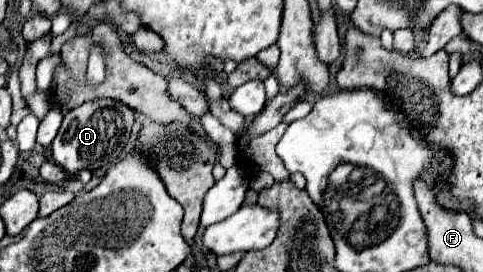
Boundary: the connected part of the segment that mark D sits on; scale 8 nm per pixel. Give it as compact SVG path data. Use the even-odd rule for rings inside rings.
M95 99L83 103L65 115L59 133L51 143L51 157L59 167L63 167L71 175L77 175L83 169L97 171L109 167L119 159L125 143L129 141L133 123L135 113L115 99Z

